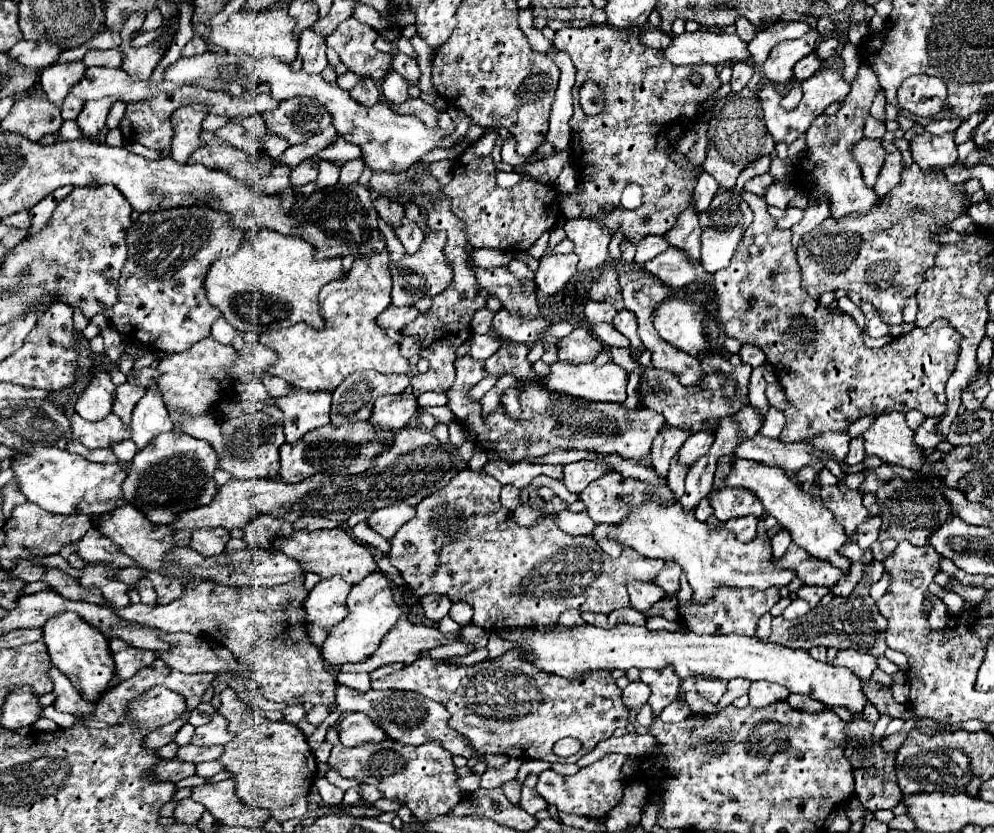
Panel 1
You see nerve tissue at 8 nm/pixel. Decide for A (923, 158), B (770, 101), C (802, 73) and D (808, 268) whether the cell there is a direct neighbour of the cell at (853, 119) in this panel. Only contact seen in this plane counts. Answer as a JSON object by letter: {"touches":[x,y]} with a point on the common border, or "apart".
{"A":"apart","B":{"touches":[811,121]},"C":"apart","D":{"touches":[856,212]}}

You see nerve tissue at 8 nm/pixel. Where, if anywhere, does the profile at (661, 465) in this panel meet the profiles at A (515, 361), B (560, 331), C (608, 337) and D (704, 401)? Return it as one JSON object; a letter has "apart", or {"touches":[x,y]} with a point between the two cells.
{"A":{"touches":[653,440]},"B":"apart","C":"apart","D":{"touches":[678,427]}}

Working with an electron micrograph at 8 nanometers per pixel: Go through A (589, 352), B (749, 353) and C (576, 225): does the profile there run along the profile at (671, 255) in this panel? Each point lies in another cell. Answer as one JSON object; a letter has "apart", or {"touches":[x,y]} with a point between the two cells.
{"A":"apart","B":"apart","C":"apart"}

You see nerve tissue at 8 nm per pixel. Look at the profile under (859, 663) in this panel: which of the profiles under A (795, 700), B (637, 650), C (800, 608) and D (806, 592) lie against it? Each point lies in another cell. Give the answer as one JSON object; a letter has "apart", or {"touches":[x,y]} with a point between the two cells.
{"A":"apart","B":{"touches":[848,670]},"C":"apart","D":"apart"}

